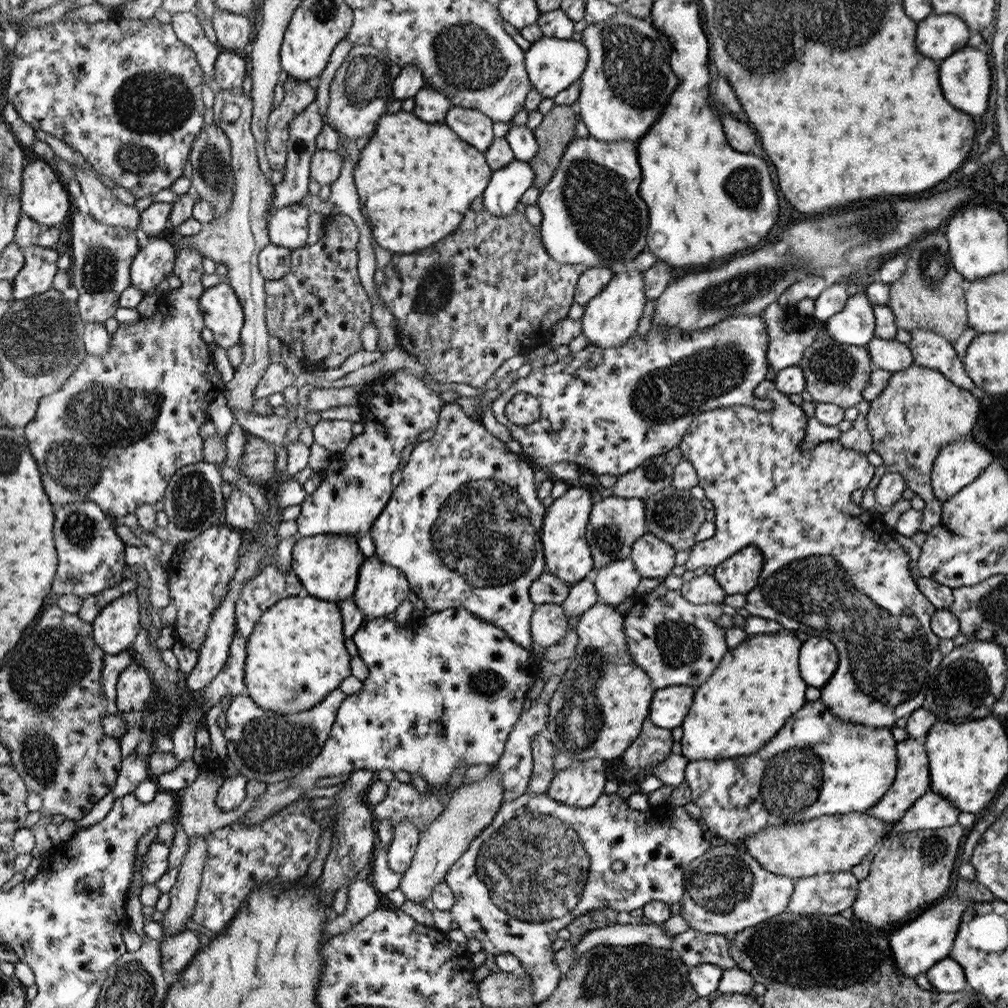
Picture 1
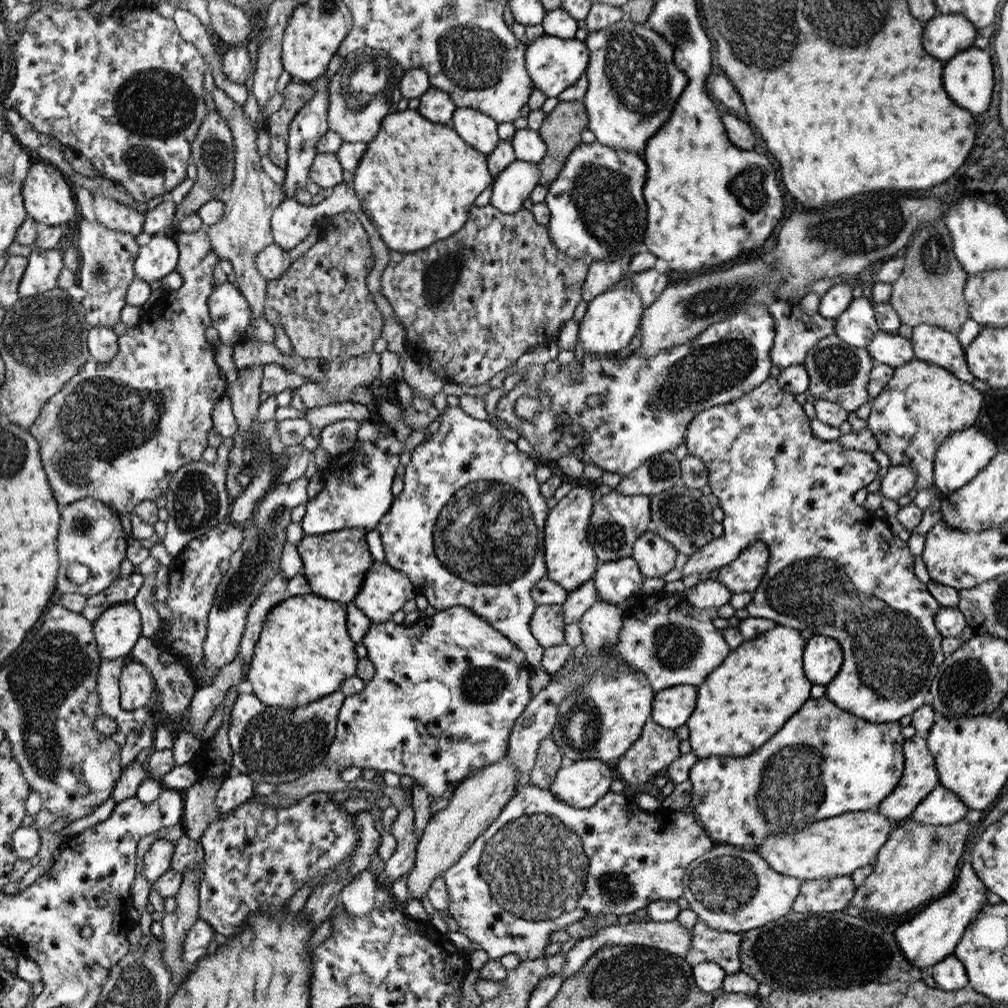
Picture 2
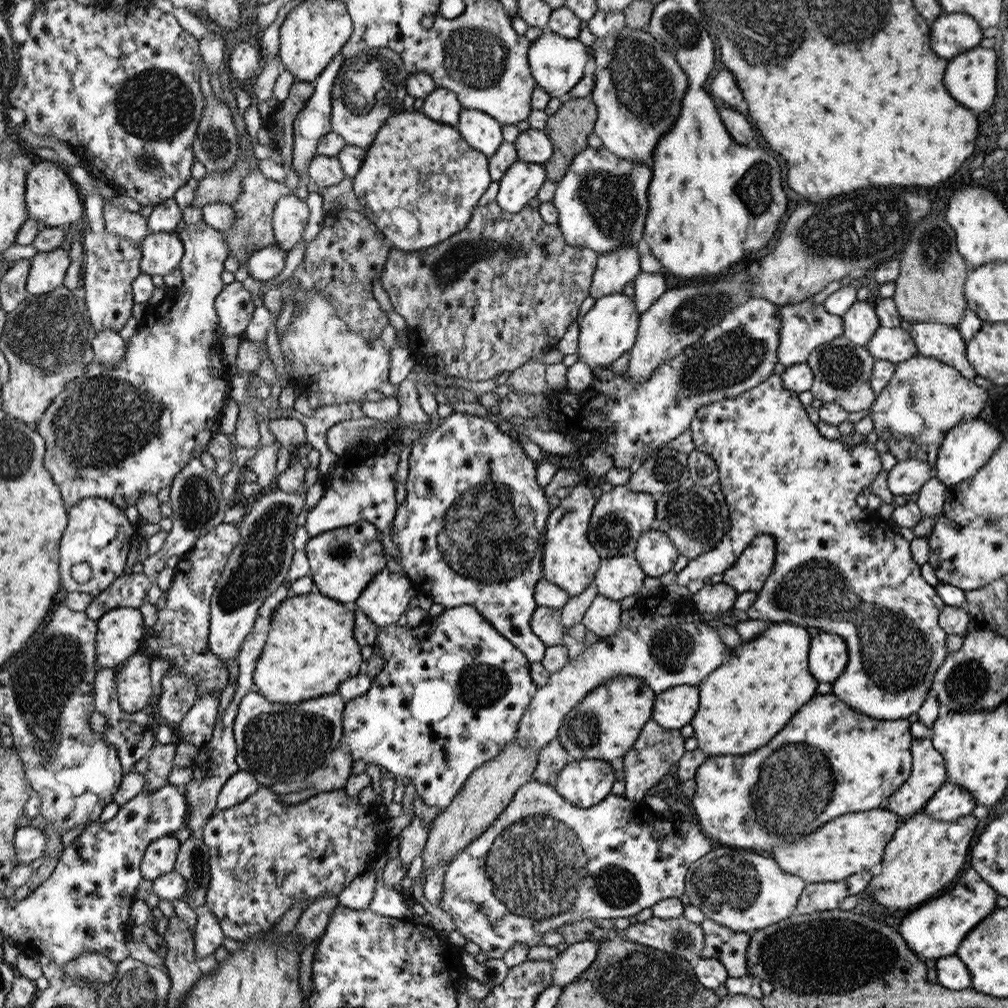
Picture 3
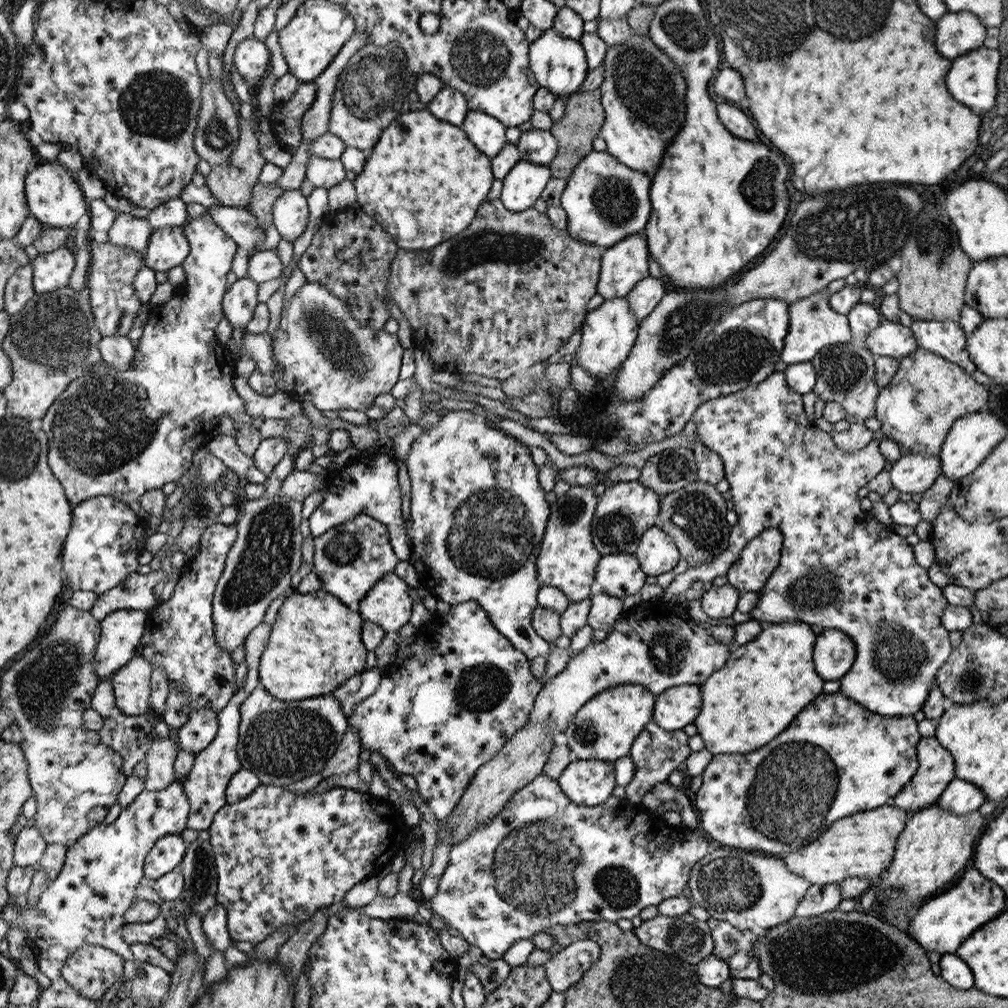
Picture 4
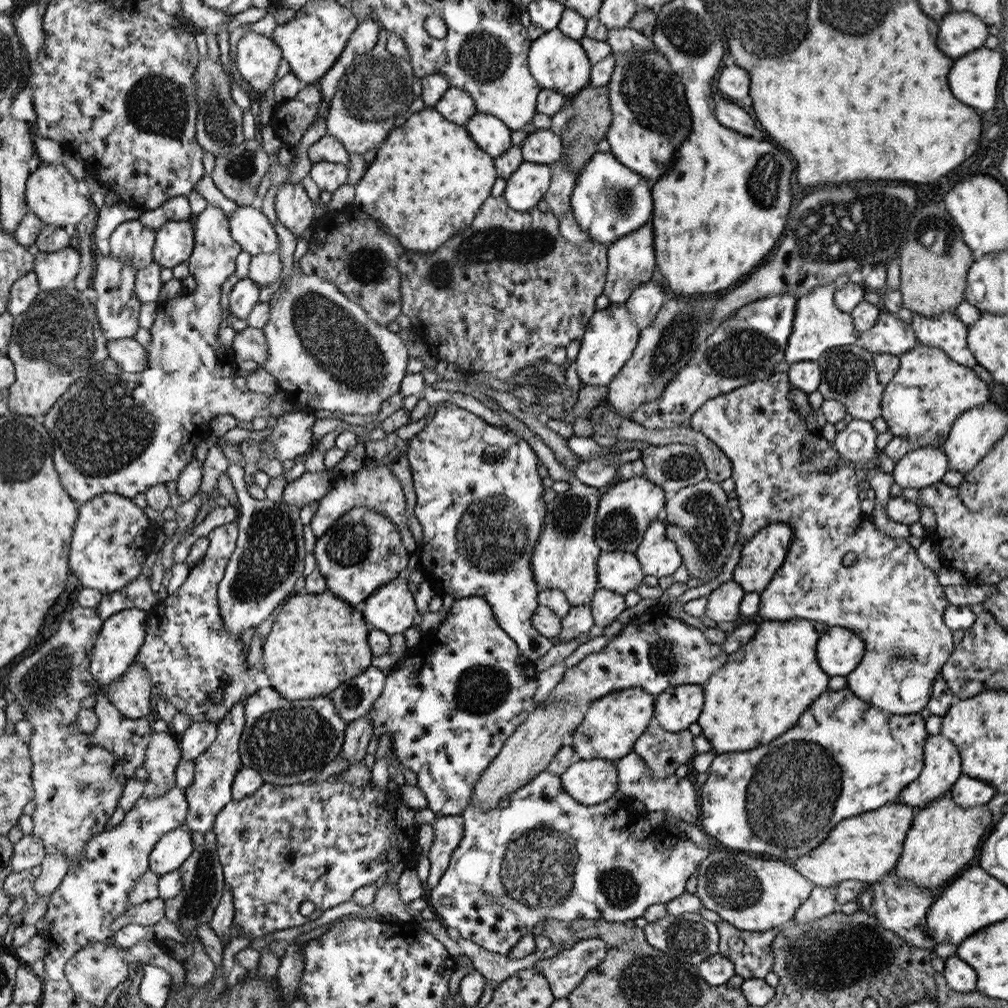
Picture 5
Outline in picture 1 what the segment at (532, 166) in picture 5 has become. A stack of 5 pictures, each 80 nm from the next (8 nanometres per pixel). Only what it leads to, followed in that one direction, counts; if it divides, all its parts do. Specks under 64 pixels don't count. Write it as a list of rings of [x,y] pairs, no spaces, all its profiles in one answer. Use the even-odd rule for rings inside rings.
[[[514,160],[504,169],[495,170],[482,195],[483,208],[494,216],[505,217],[515,211],[521,196],[534,186],[534,171],[526,161]]]

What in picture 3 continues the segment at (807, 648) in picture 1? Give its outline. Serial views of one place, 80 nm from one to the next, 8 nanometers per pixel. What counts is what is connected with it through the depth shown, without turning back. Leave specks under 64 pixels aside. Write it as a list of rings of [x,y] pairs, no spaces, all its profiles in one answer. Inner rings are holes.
[[[818,632],[814,636],[814,646],[810,646],[810,670],[814,670],[814,678],[818,682],[834,682],[845,672],[849,664],[849,649],[845,639],[837,634]]]

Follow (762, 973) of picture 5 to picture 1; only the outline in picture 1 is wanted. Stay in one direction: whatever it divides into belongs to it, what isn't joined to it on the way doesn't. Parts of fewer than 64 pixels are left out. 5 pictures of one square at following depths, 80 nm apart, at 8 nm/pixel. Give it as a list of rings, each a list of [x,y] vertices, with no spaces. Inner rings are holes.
[[[693,928],[675,934],[671,951],[689,967],[700,964],[715,964],[723,970],[737,964],[729,953],[730,935],[706,934]]]

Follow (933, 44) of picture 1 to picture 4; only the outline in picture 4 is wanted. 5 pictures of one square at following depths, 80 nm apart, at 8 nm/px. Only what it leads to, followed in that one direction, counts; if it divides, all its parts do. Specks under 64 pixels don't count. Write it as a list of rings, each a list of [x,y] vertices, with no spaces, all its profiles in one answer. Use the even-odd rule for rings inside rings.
[[[947,12],[936,24],[936,50],[944,58],[958,58],[984,44],[986,29],[975,14]]]

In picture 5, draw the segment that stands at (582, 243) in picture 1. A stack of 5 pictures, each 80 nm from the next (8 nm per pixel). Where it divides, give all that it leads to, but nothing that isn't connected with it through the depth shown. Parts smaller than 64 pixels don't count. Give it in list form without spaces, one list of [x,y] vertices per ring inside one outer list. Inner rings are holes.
[[[598,151],[577,174],[571,206],[578,226],[594,241],[609,246],[652,220],[652,187],[646,178],[630,170],[615,155]]]

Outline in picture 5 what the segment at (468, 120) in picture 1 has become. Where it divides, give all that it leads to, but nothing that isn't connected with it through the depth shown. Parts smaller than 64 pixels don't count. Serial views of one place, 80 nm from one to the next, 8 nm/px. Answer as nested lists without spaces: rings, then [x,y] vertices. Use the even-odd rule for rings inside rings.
[[[476,113],[464,127],[472,135],[474,142],[488,154],[494,155],[494,158],[508,152],[512,146],[510,127],[494,115]]]

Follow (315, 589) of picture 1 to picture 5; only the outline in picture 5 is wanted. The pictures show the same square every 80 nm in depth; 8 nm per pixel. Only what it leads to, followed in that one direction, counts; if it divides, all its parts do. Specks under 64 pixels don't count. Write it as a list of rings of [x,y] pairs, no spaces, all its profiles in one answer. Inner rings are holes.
[[[367,506],[354,508],[317,539],[314,549],[317,570],[326,579],[327,590],[354,605],[362,605],[382,585],[399,577],[408,568],[408,553],[404,549],[396,525]]]

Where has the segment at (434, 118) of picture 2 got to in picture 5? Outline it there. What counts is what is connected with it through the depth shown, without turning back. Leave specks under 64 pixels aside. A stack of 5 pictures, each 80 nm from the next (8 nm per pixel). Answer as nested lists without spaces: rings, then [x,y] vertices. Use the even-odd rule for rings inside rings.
[[[451,87],[432,107],[450,122],[464,126],[476,114],[473,97],[461,89]]]

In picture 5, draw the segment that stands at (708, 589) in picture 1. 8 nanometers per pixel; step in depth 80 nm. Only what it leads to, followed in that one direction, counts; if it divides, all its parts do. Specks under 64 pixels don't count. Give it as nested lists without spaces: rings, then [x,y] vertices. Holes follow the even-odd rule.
[[[734,580],[722,583],[708,595],[705,615],[715,620],[719,626],[735,627],[733,620],[740,615],[738,607],[745,590]]]

